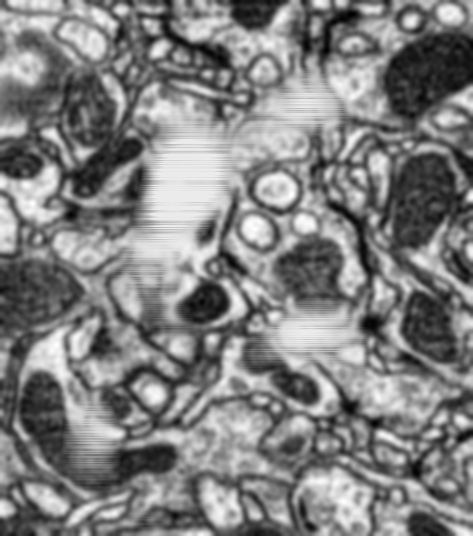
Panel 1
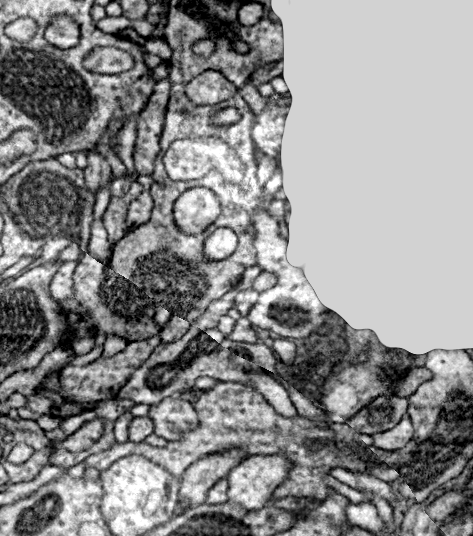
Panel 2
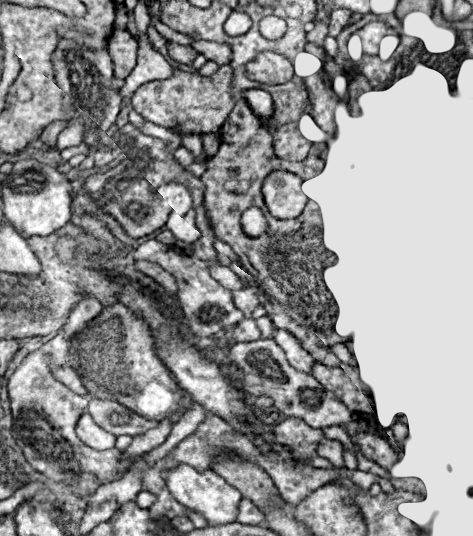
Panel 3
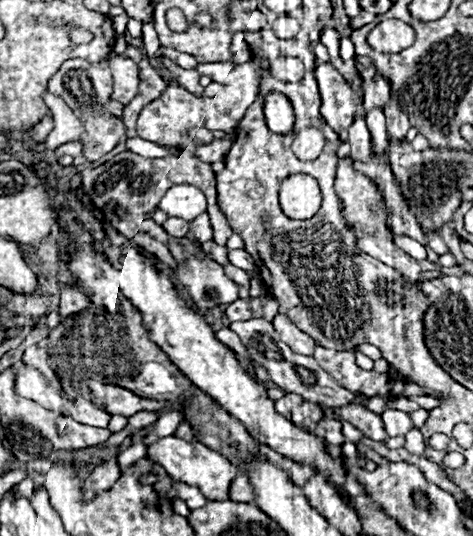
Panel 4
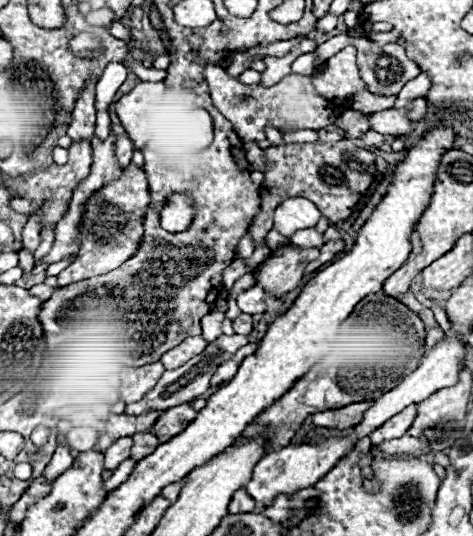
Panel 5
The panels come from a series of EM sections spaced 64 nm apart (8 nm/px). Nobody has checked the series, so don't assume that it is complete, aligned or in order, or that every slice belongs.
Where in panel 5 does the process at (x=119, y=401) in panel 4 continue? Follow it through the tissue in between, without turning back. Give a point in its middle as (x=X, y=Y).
(x=344, y=418)

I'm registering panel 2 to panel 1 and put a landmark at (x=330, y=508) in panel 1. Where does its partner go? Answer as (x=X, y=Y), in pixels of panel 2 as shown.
(x=140, y=493)

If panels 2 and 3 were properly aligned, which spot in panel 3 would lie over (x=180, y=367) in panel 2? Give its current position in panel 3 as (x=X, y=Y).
(x=288, y=388)

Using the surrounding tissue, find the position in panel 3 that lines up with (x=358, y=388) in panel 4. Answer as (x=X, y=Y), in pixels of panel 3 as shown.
(x=362, y=410)

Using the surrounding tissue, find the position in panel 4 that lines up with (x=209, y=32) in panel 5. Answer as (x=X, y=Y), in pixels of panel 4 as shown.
(x=268, y=20)

